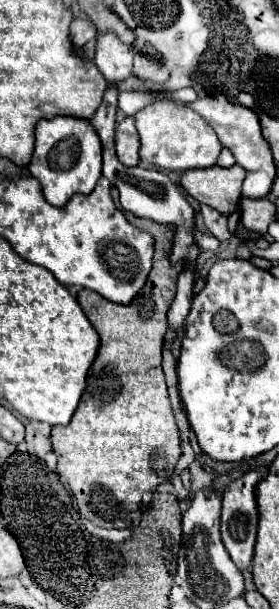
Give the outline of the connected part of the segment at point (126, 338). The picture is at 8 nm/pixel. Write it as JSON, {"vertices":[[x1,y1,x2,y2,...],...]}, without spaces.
{"vertices":[[140,225,154,237,154,263,142,291,128,305,118,305,106,301,102,295,90,289,80,289,76,299,100,335,98,355,88,371,86,389,80,399,80,405,66,427,52,427,52,447,58,455,58,475,68,483,70,493,74,495,82,515,92,523,108,529,130,527,130,511,140,509,142,495,154,491,164,479,172,475,174,465,180,457,180,431,170,407,166,381,162,373,162,343,166,335,166,309,176,297,176,281,182,265,170,265,166,261,166,251,172,245,174,229,154,225]]}

